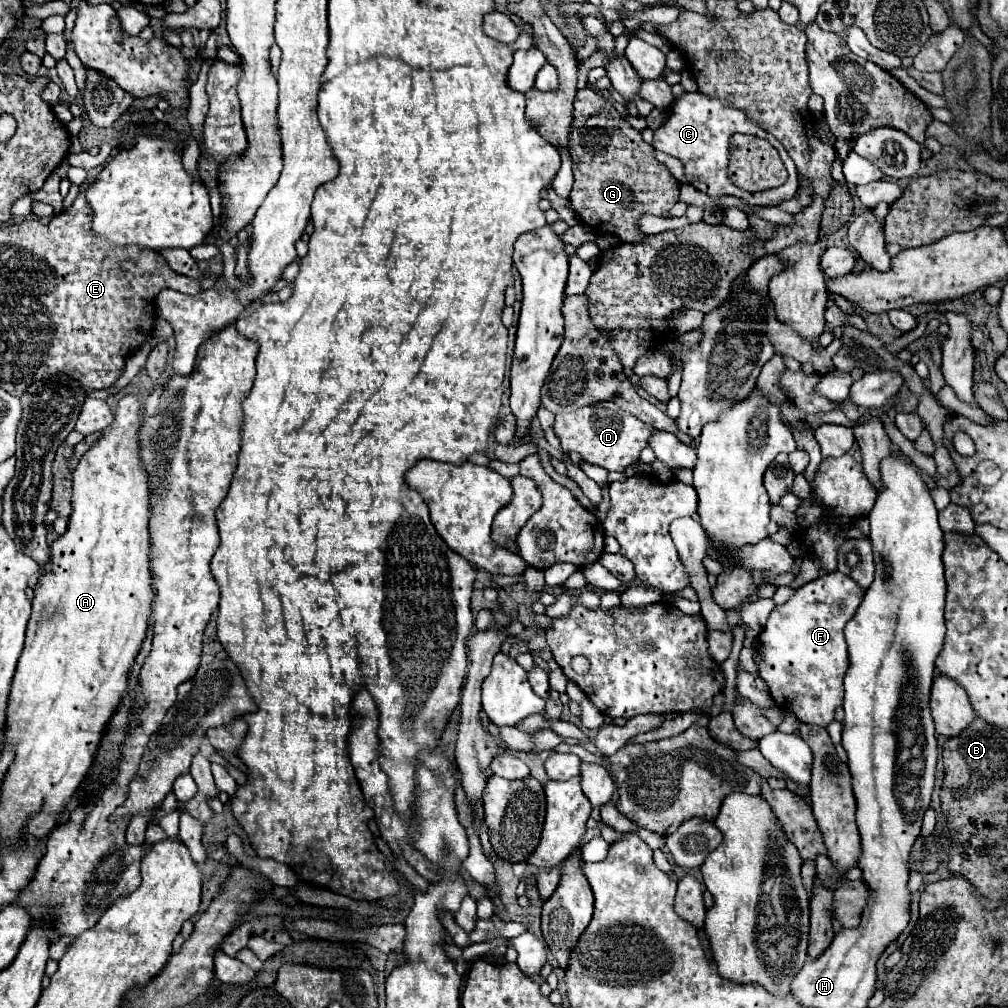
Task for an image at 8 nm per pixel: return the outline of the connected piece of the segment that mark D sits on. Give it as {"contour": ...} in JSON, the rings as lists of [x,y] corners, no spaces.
{"contour":[[[600,401],[580,407],[574,413],[558,413],[554,421],[554,433],[566,453],[576,451],[590,465],[618,471],[632,467],[640,459],[640,451],[648,447],[654,429],[652,425],[642,423],[638,417],[632,417],[628,411],[620,409],[616,403]]]}

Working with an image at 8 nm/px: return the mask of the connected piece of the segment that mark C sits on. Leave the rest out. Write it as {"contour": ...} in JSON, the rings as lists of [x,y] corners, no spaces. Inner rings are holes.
{"contour":[[[684,93],[680,99],[674,101],[672,113],[668,115],[666,123],[654,133],[654,149],[668,153],[672,157],[678,157],[684,163],[686,169],[686,179],[690,185],[696,189],[708,193],[710,197],[720,197],[720,195],[736,195],[744,199],[748,205],[778,205],[780,201],[792,199],[798,193],[798,175],[796,167],[784,149],[780,141],[772,134],[766,133],[762,127],[754,125],[748,121],[746,113],[734,107],[724,105],[722,101],[714,101],[702,93]],[[720,113],[720,115],[718,115]],[[732,133],[746,133],[746,135],[756,135],[760,138],[767,139],[770,144],[778,151],[782,161],[786,161],[786,171],[788,171],[788,181],[786,185],[780,185],[776,189],[766,189],[758,193],[750,193],[744,189],[738,189],[728,181],[726,167],[728,167],[728,139]]]}

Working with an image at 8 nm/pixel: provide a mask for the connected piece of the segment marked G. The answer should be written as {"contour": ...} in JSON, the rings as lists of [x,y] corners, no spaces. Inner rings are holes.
{"contour":[[[586,87],[576,93],[568,151],[574,161],[574,187],[570,191],[574,213],[582,223],[594,227],[598,233],[616,235],[622,243],[644,241],[646,235],[638,229],[638,219],[642,215],[668,217],[680,197],[678,181],[654,157],[654,149],[594,89]]]}

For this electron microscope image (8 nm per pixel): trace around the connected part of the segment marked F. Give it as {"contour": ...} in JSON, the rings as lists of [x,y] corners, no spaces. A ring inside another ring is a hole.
{"contour":[[[834,571],[834,573],[820,575],[818,579],[798,587],[794,595],[788,599],[788,603],[776,605],[774,611],[770,613],[768,623],[764,625],[758,637],[760,653],[764,657],[758,675],[766,681],[774,703],[782,711],[792,713],[798,721],[826,727],[828,723],[832,723],[834,711],[842,705],[842,697],[844,697],[842,681],[850,667],[844,627],[856,615],[862,599],[864,599],[864,589],[860,589],[850,577],[844,577],[844,573]]]}

